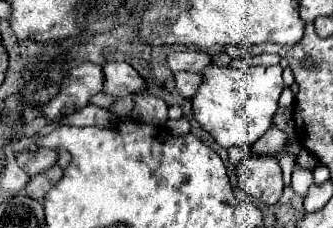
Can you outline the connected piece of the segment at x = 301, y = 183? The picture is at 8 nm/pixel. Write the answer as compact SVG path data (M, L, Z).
M295 167L293 171L293 177L291 177L291 189L299 195L299 197L307 197L307 191L309 187L313 185L313 173L309 169L301 169L301 167Z

